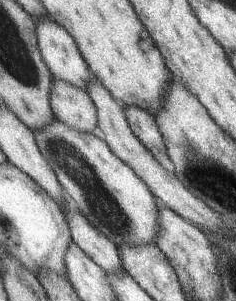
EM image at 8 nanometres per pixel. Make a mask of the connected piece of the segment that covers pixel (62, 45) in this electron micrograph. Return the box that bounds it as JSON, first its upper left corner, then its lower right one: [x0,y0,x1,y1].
[35,16,92,91]

